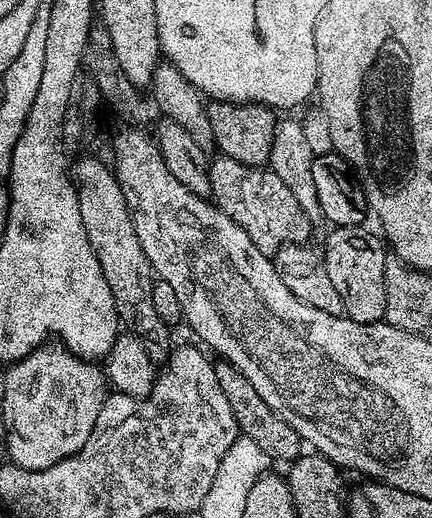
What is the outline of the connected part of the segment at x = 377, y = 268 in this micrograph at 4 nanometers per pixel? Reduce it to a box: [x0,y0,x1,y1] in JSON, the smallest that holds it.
[324,227,388,324]

